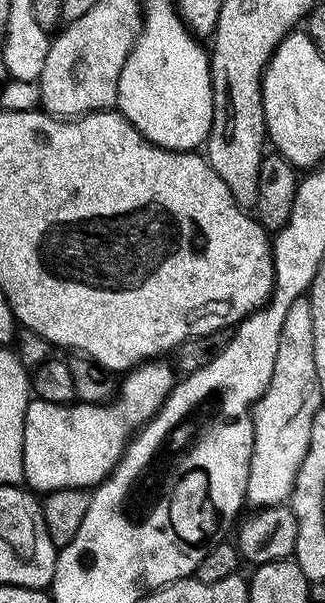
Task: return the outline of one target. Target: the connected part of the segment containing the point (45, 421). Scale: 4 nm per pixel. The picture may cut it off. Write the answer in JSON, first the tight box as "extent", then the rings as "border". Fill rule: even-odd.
{"extent":[23,359,175,491],"border":[[[150,359],[126,372],[119,381],[119,395],[108,403],[87,405],[70,403],[56,405],[46,401],[30,400],[23,423],[23,481],[30,490],[52,491],[54,489],[84,489],[96,487],[113,471],[114,465],[121,460],[135,431],[160,409],[175,384],[175,373],[164,365],[164,360]]]}

